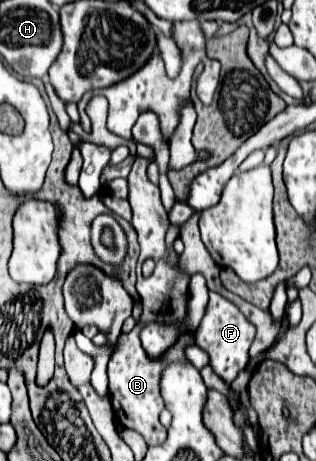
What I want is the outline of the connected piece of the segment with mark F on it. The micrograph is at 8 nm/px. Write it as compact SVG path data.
M209 292L207 312L205 312L199 328L195 330L195 344L209 352L209 360L211 360L209 364L225 382L233 382L235 376L239 374L239 370L243 370L247 366L249 346L251 346L253 338L255 338L255 326L241 314L241 310L233 302L223 298L221 294Z

